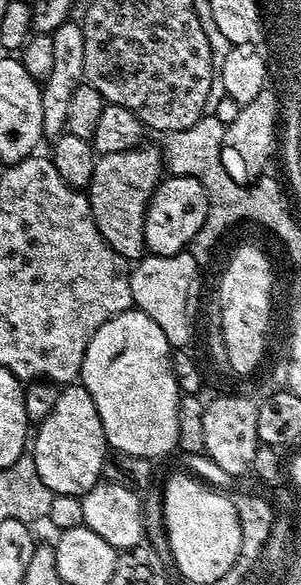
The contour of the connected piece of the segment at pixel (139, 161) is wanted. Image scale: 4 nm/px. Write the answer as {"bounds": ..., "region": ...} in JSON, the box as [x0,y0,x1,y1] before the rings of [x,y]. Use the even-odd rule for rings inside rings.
{"bounds":[86,146,164,261],"region":[[[146,146],[101,154],[86,191],[101,236],[128,261],[139,260],[145,254],[146,210],[164,171],[161,152]]]}

